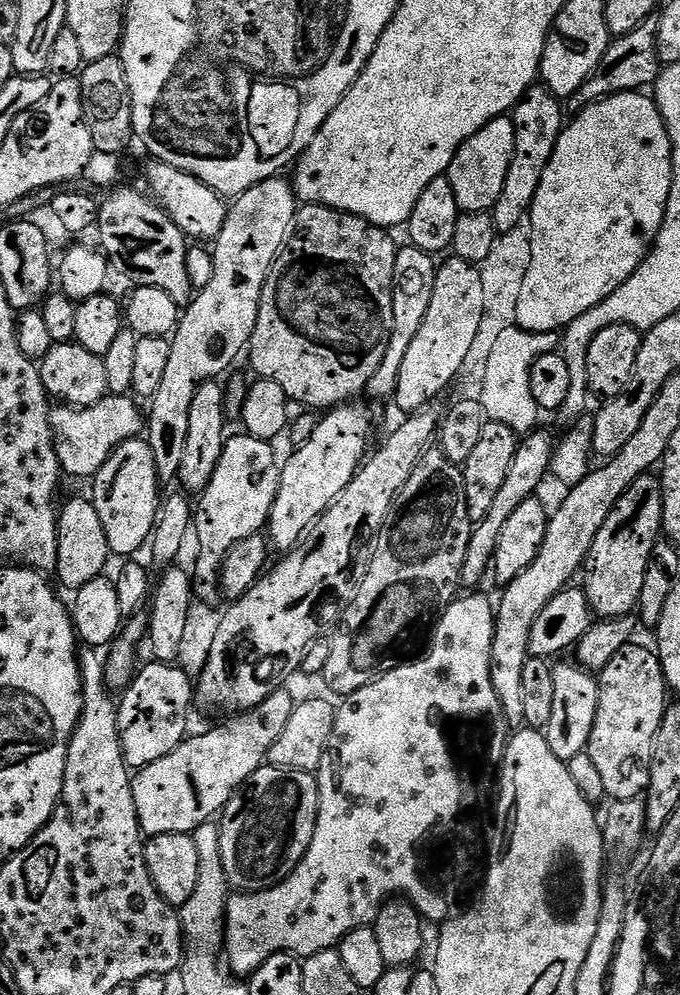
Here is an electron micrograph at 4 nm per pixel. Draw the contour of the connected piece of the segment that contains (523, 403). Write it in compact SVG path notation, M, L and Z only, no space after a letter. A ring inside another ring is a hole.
M518 327L505 330L498 337L498 343L490 349L490 359L486 361L486 378L482 381L479 398L485 417L502 422L502 426L510 426L510 430L518 434L533 431L539 425L536 423L542 417L542 410L538 402L534 402L534 394L530 394L530 370L539 356L556 352L557 348L557 333L527 332Z

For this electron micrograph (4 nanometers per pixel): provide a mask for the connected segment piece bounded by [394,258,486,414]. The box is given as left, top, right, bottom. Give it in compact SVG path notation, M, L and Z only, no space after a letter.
M449 258L437 267L434 298L430 298L426 318L422 318L422 330L418 330L414 342L410 342L406 358L402 358L402 366L398 370L394 403L404 414L427 409L435 396L455 385L462 362L466 362L466 353L478 335L478 325L482 323L482 298L485 294L477 265Z

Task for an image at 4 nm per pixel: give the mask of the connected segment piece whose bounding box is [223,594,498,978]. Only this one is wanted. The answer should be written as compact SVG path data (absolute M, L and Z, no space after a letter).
M464 594L459 598L452 601L447 608L444 609L440 614L440 619L436 621L434 625L434 631L431 633L432 636L432 649L425 654L421 660L416 660L413 664L400 664L397 668L392 668L385 671L383 674L376 677L371 684L362 686L362 690L358 690L354 694L343 697L339 701L338 707L336 709L336 721L334 722L334 734L330 734L330 742L326 746L326 755L322 758L320 763L320 770L318 773L318 783L320 785L320 809L318 810L318 822L316 823L316 829L314 830L314 838L312 839L312 845L310 850L302 858L302 862L298 867L293 870L290 875L288 875L287 880L282 884L275 884L274 887L268 888L264 892L242 892L239 894L232 894L228 897L228 909L224 912L224 951L223 955L226 957L226 964L229 969L237 977L247 978L252 975L252 973L258 970L258 966L262 966L262 962L266 962L266 958L270 958L274 954L279 952L291 952L301 958L306 956L313 956L318 954L322 950L327 948L336 948L340 943L340 939L346 934L350 934L354 928L363 928L365 926L371 925L375 921L376 913L379 912L381 904L385 903L386 898L395 897L397 894L403 894L407 899L411 900L412 905L420 912L421 917L425 921L428 920L440 920L439 922L444 922L449 919L450 913L446 910L442 910L442 901L436 896L432 896L432 892L424 892L424 888L420 888L420 880L416 880L416 848L420 848L420 844L424 844L424 840L430 839L434 833L440 832L441 826L443 824L448 824L448 820L457 820L461 815L461 808L458 806L460 801L460 788L456 788L456 776L452 776L452 764L448 764L448 752L444 752L444 740L440 740L440 732L436 729L436 724L440 720L440 716L448 716L451 712L488 712L488 708L498 708L496 703L496 695L494 694L494 686L492 685L492 639L494 638L494 629L496 629L496 617L494 615L494 604L487 600L484 596L472 596L476 594Z

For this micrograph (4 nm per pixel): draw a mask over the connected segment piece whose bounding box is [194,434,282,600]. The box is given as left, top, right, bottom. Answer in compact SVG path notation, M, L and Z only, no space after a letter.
M247 434L239 435L229 435L225 439L214 478L210 478L194 504L194 540L196 536L196 544L200 547L196 552L194 592L199 599L201 596L204 600L212 600L218 596L220 568L226 554L238 542L265 531L278 494L282 464L279 459L276 461L273 445Z

